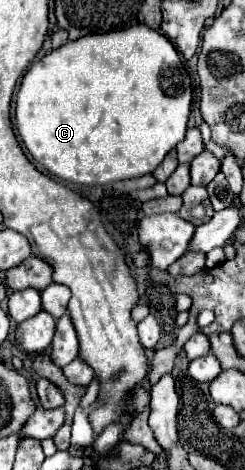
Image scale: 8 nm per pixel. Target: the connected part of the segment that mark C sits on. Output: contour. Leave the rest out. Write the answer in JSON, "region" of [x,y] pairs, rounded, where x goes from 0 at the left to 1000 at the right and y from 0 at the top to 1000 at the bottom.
{"region":[[[547,53],[522,62],[490,62],[490,66],[376,70],[376,74],[327,79],[310,87],[278,87],[245,104],[180,117],[163,130],[131,134],[82,177],[73,206],[65,206],[65,274],[73,274],[106,317],[139,334],[139,343],[155,351],[171,351],[180,360],[196,360],[212,372],[229,372],[261,385],[327,389],[327,394],[433,394],[457,385],[539,381],[539,377],[580,377],[596,368],[620,368],[661,347],[669,330],[751,296],[759,257],[776,245],[776,219],[784,219],[776,164],[751,147],[751,134],[743,134],[727,109],[710,104],[710,96],[669,74],[653,74],[637,62],[612,62],[596,53]]]}

